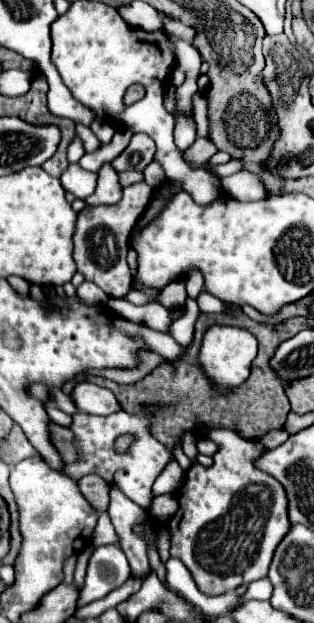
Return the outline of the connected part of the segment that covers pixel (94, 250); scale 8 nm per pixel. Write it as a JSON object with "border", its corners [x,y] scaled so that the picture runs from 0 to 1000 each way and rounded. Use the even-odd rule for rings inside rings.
{"border":[[[430,294],[392,303],[392,319],[373,329],[315,329],[271,332],[245,348],[245,371],[232,377],[239,390],[239,422],[245,435],[271,441],[277,451],[322,461],[347,477],[398,477],[417,464],[417,432],[404,425],[404,403],[417,371],[436,352],[462,342],[481,319],[481,300],[455,294]]]}

